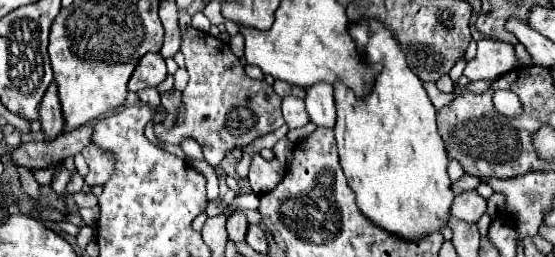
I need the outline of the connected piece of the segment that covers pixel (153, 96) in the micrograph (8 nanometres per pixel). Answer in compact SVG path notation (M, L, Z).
M144 89L144 91L140 91L140 93L138 93L138 97L140 97L140 101L144 101L144 103L152 105L152 107L154 107L154 111L162 105L162 103L160 103L160 93L158 93L156 89Z

